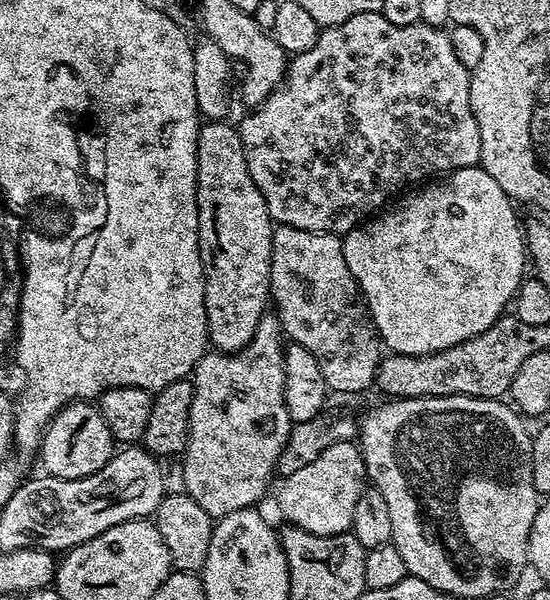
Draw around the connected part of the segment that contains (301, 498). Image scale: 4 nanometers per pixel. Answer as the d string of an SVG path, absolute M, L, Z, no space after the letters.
M336 442L316 462L308 462L308 466L300 466L300 470L287 472L281 478L278 508L287 525L321 536L335 536L353 529L356 502L360 502L360 494L368 487L366 463L357 443Z

